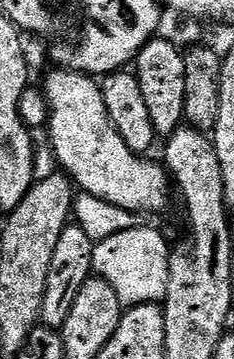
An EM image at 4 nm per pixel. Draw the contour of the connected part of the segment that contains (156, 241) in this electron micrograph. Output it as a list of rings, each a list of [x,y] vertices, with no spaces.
[[[140,226],[121,231],[94,242],[93,275],[101,278],[118,294],[122,308],[164,300],[169,280],[171,245],[154,226]]]

